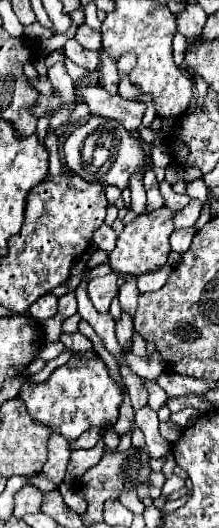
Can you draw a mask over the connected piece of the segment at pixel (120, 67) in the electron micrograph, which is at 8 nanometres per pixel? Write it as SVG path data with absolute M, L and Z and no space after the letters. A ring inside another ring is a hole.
M125 53L119 61L117 61L117 71L119 71L119 77L123 75L129 75L135 67L135 55L133 53Z

